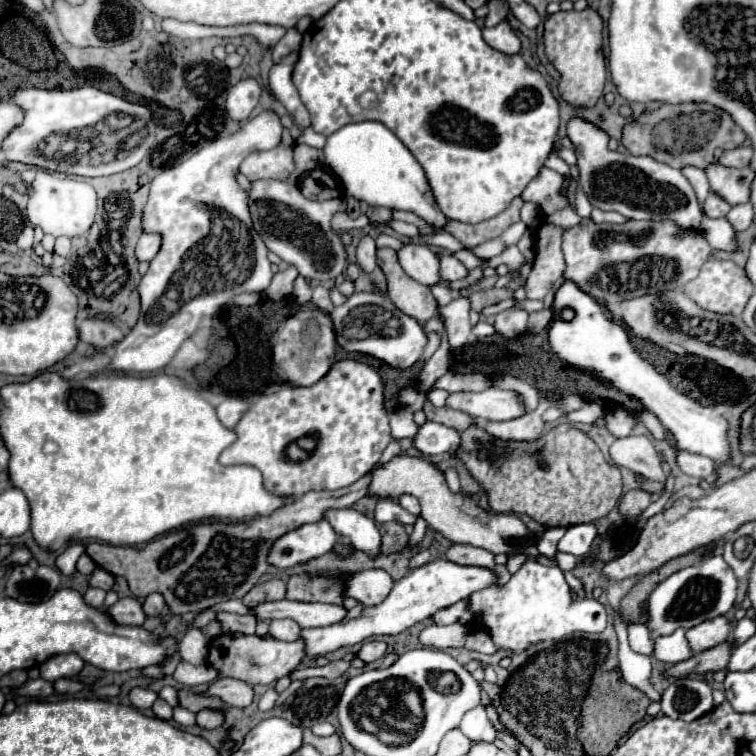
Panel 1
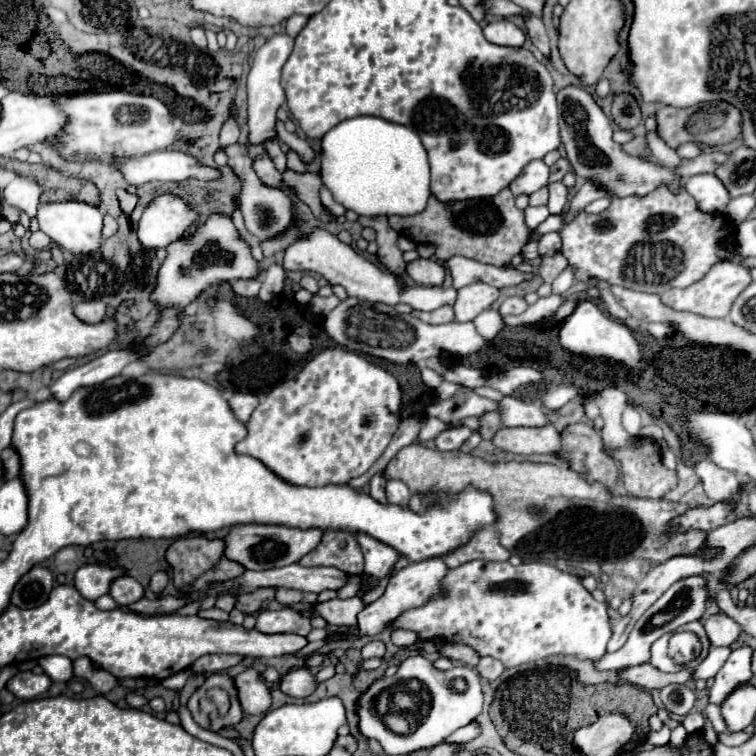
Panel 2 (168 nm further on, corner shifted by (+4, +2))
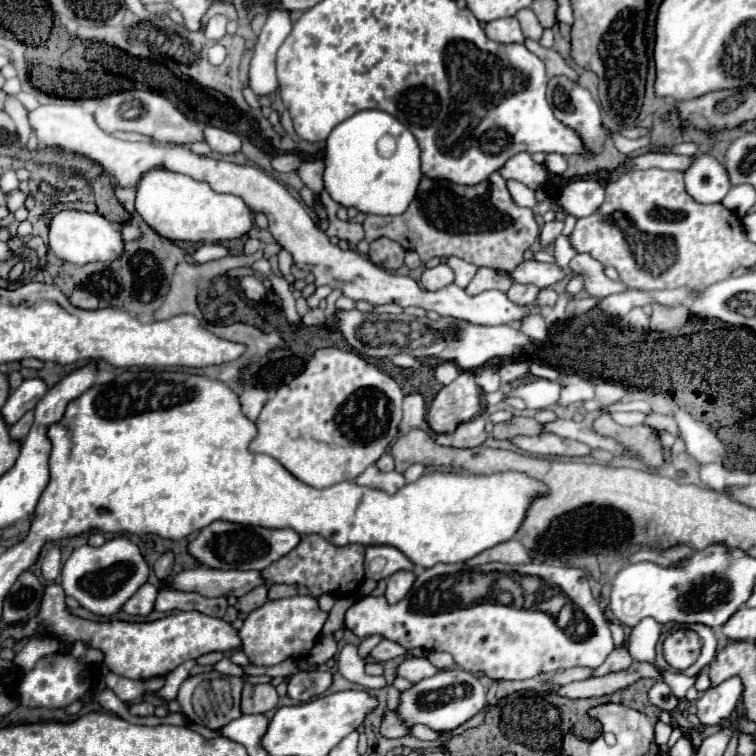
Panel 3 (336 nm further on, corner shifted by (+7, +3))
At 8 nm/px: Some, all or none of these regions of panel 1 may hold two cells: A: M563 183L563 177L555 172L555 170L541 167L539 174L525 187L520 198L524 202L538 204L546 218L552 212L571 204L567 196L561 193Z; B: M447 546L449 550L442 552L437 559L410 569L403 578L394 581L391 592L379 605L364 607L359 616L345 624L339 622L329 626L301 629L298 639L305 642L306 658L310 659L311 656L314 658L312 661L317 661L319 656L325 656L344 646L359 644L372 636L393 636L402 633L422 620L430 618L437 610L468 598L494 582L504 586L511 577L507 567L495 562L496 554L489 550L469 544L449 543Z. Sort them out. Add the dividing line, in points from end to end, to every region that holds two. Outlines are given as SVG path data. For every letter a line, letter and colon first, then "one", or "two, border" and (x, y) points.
A: one
B: two, border (442, 554), (447, 560), (461, 565), (489, 567), (499, 581)

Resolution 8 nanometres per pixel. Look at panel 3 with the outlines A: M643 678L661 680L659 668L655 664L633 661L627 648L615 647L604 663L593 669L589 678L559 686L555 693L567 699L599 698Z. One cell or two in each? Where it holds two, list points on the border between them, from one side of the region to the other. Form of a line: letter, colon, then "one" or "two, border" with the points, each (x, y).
A: two, border (633, 662), (621, 670), (607, 672), (600, 676), (591, 676)

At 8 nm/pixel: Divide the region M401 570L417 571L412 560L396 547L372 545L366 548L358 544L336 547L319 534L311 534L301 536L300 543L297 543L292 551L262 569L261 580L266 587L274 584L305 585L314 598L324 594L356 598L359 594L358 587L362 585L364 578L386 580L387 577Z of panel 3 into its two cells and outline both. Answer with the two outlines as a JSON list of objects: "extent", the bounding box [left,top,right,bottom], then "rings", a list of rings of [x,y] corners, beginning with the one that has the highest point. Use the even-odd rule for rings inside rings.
[{"extent":[261,534,365,598],"rings":[[[319,534],[301,536],[300,543],[292,551],[262,569],[261,580],[266,587],[274,584],[305,585],[314,598],[324,594],[356,598],[359,594],[358,587],[365,578],[365,554],[364,545],[348,544],[345,547],[336,547]]]},{"extent":[364,545,417,581],"rings":[[[372,545],[366,548],[364,568],[365,578],[376,581],[386,580],[401,570],[417,571],[412,560],[402,551],[388,545]]]}]

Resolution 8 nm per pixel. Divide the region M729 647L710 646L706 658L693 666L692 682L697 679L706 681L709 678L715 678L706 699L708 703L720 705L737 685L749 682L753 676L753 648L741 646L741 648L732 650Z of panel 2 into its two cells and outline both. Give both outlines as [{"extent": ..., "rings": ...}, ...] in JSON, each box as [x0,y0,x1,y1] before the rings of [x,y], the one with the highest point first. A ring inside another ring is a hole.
[{"extent":[692,646,732,682],"rings":[[[710,646],[709,653],[706,658],[699,664],[693,666],[694,676],[692,682],[697,679],[707,680],[715,677],[720,668],[723,667],[728,656],[731,654],[732,649],[730,646],[716,647]]]},{"extent":[706,646,753,704],"rings":[[[741,646],[732,650],[727,661],[715,675],[715,681],[710,688],[706,702],[721,704],[737,685],[749,682],[752,678],[753,648]]]}]

